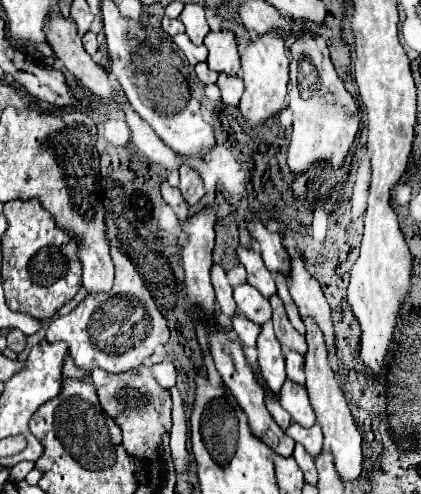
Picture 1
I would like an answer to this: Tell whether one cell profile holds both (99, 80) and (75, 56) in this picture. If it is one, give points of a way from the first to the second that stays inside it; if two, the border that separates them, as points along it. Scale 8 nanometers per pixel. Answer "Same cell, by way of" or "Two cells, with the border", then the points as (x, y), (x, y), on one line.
Same cell, by way of (85, 68)

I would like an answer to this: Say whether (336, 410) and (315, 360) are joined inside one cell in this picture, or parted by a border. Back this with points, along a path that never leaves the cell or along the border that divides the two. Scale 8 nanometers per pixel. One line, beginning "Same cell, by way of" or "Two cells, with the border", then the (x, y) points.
Same cell, by way of (324, 386)

